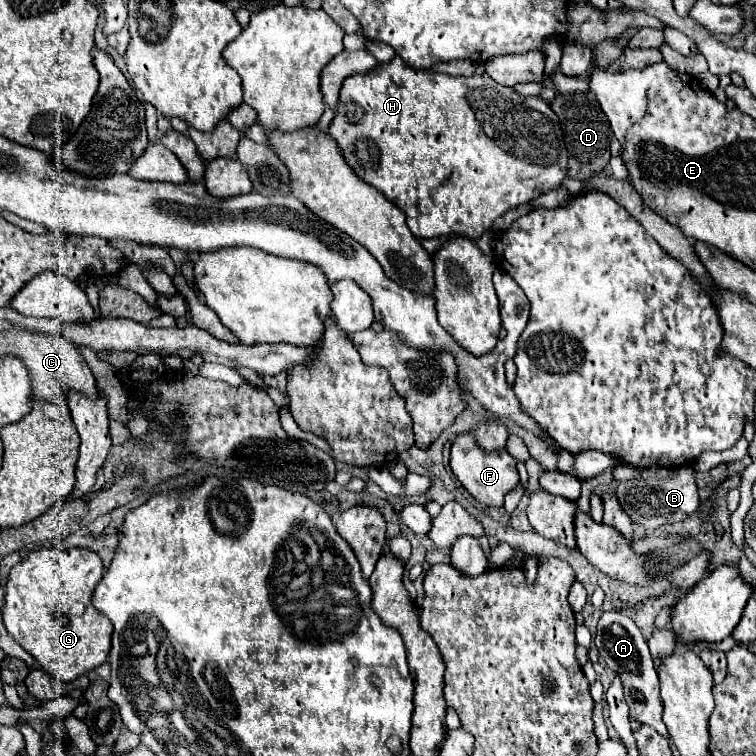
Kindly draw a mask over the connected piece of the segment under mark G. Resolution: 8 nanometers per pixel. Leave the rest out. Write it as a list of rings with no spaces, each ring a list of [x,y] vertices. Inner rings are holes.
[[[59,547],[35,550],[9,572],[3,624],[15,642],[59,680],[75,680],[107,660],[113,624],[91,604],[91,594],[101,574],[103,564],[95,552]]]

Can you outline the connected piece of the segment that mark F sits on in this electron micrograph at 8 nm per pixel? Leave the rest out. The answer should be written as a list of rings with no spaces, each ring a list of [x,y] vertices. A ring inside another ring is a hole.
[[[471,432],[457,434],[451,446],[451,470],[463,484],[463,488],[485,506],[503,506],[503,496],[519,484],[519,474],[515,468],[515,458],[507,454],[507,450],[487,452],[479,444],[475,444],[475,436]]]

